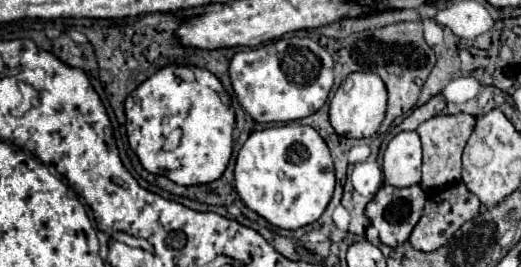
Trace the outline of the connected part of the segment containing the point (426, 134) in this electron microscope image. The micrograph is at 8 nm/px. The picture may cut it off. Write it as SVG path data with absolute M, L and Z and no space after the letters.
M466 113L458 115L436 115L428 121L424 121L416 131L422 139L422 149L424 149L424 165L422 165L422 181L420 187L430 193L432 189L448 187L460 181L460 169L462 169L462 149L474 129L476 119Z

